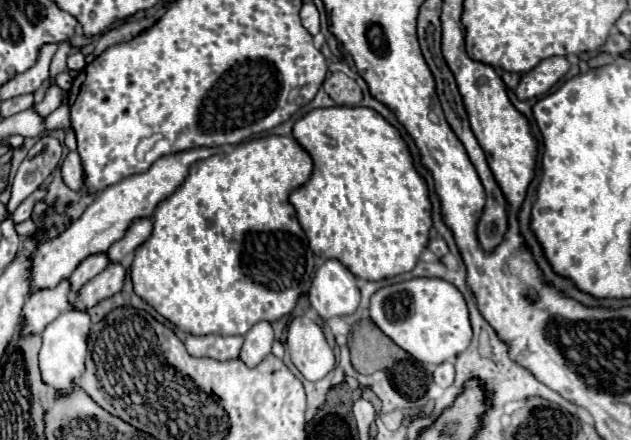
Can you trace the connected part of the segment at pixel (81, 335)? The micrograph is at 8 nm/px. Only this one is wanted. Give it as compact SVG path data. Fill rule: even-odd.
M68 309L60 317L56 317L42 331L42 349L40 349L40 371L42 379L54 389L66 393L70 389L72 379L80 379L84 371L84 359L88 353L88 331L90 331L90 315L88 311Z

